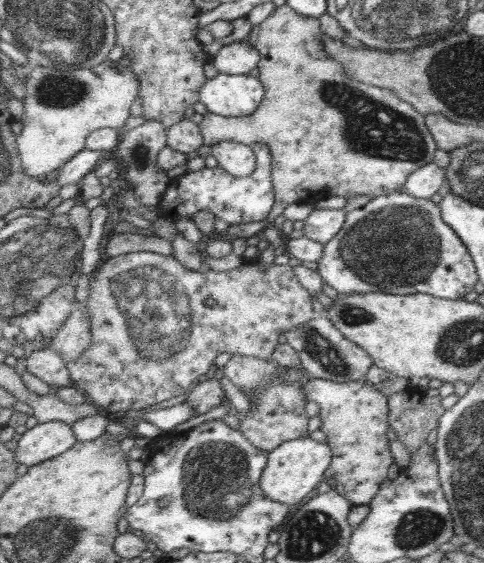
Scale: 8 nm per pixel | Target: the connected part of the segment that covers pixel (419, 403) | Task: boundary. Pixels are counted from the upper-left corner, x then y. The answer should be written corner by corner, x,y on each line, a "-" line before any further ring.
418,389
402,390
402,392
392,392
388,399
389,426
395,433
397,440
404,443
406,449
413,454
417,454
421,444
427,442
428,435
436,429
440,417
445,413
445,408
441,404
441,397
428,396

